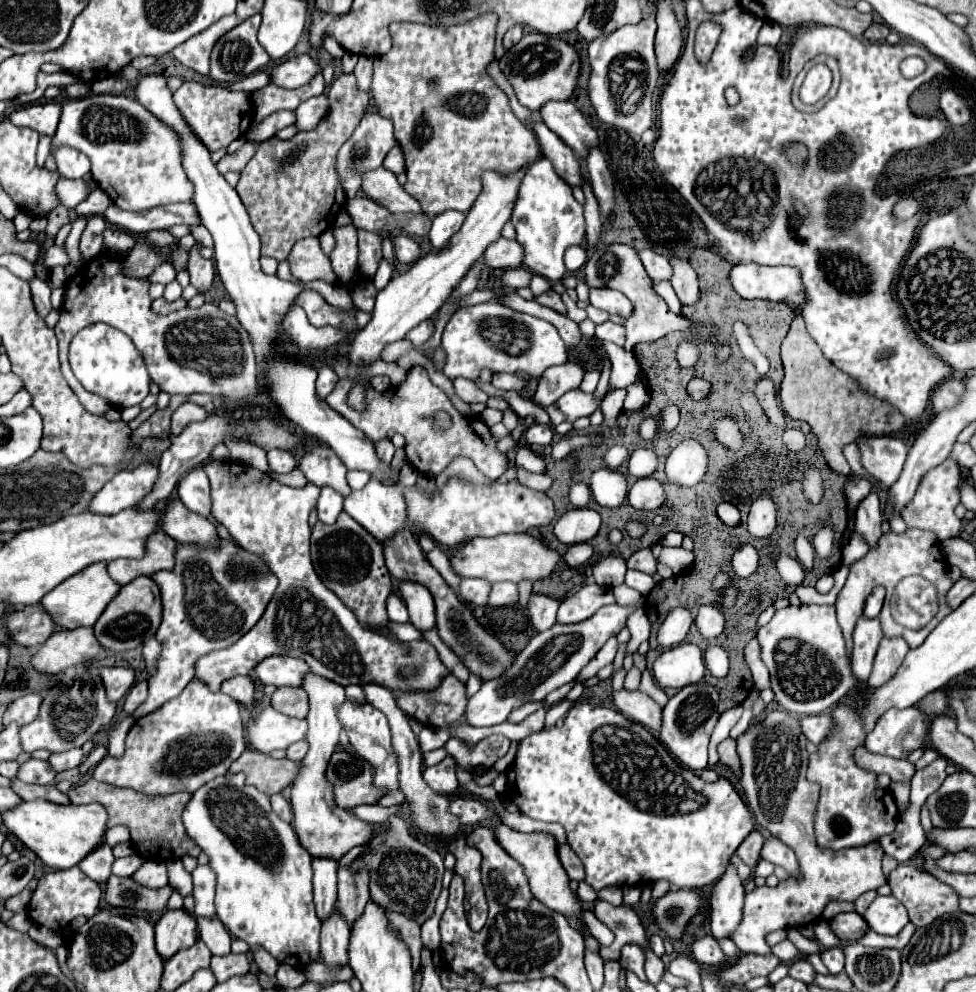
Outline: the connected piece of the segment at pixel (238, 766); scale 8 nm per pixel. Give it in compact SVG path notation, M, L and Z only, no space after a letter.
M247 749L237 761L233 761L229 773L245 773L247 783L253 783L259 791L273 795L291 787L299 769L301 763L289 759L269 759L263 753Z

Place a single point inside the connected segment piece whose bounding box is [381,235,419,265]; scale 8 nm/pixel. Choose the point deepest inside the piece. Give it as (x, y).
(406, 250)

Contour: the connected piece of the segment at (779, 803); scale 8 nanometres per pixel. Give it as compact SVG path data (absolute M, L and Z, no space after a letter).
M781 709L767 711L763 721L749 725L749 729L737 737L737 753L743 767L741 783L747 803L755 813L757 823L795 851L801 867L799 875L789 875L785 881L779 881L777 887L755 887L745 895L743 919L731 937L743 953L769 955L771 949L765 943L767 933L817 923L827 903L855 901L865 891L879 889L887 883L881 869L883 849L879 843L867 843L863 847L841 851L817 847L813 815L819 787L807 779L807 743L809 741L805 739L797 717Z

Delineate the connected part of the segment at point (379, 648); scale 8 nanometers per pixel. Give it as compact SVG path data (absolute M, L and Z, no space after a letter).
M209 461L203 469L211 481L213 517L217 523L231 533L239 547L257 555L279 579L265 613L247 635L223 651L211 651L197 659L195 677L201 679L209 691L219 691L221 683L231 677L249 675L253 667L269 655L303 659L317 675L341 685L377 683L395 691L431 691L449 675L431 643L415 641L397 645L365 631L353 615L353 609L345 607L345 603L319 581L311 565L311 529L307 521L321 489L313 483L307 483L303 489L281 485L253 465L237 461Z

